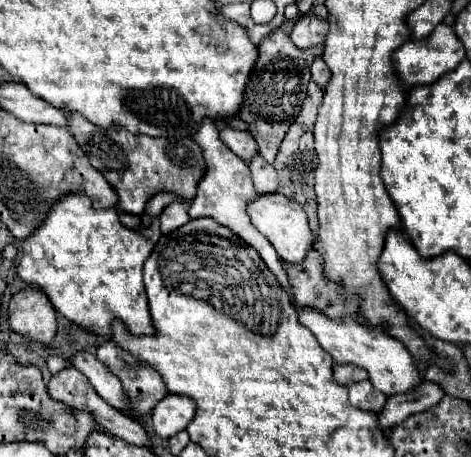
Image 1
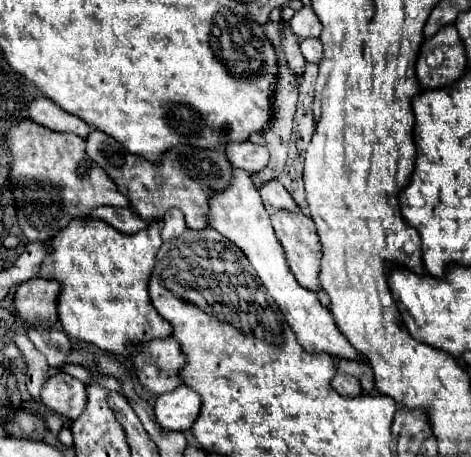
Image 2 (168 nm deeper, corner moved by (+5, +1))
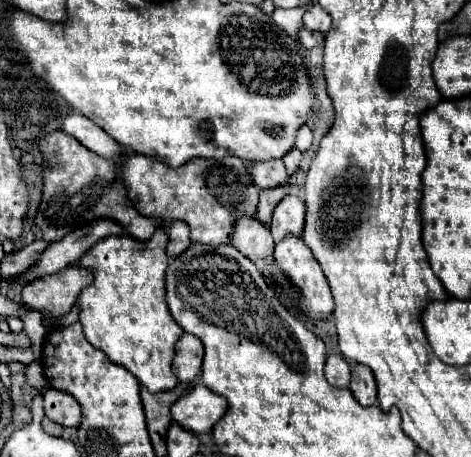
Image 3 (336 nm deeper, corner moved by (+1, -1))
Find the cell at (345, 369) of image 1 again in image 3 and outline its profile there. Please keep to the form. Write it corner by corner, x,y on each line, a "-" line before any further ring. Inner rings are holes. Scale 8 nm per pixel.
360,363
352,365
350,391
354,393
358,403
364,405
364,407
378,403
378,399
376,399
376,381
374,381
374,375
372,375
370,367
364,367

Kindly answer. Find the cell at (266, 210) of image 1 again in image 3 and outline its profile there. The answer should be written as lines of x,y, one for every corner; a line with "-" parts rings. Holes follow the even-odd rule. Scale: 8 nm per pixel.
286,235
280,243
276,243
276,261
280,263
282,271
288,275
288,279
300,287
302,291
302,309
310,315
312,321
324,319
334,311
334,303
332,303
332,293
328,291
328,281
322,273
320,263
316,263
316,257
312,255
312,251
308,251
308,245
304,243
302,237
296,235

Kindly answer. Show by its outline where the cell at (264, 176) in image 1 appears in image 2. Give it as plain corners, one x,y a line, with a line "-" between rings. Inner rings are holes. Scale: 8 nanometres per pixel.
278,179
268,181
268,185
262,185
260,195
262,195
264,207
268,209
268,213
274,213
278,209
286,209
286,211
292,211
292,213
300,211
296,201
290,197
290,193
282,187
282,183

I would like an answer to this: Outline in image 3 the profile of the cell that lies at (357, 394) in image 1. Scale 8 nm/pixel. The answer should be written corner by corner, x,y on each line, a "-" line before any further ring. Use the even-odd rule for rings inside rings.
328,355
324,367
326,379
334,387
348,387
350,385
350,365
340,355

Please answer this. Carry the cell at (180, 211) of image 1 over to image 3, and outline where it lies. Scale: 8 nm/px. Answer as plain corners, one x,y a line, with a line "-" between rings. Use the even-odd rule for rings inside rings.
172,221
170,223
170,227
168,227
168,235
170,235
170,239
168,239
168,249
166,249
166,253
170,255
170,257
176,257
176,255
180,255
184,249
188,249
190,247
190,229
188,229
188,225
184,223
184,221

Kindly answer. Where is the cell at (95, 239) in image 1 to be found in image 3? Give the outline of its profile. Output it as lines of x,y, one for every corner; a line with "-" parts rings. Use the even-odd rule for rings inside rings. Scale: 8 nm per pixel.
158,227
148,241
138,241
130,235
110,235
84,253
78,263
94,275
94,281
78,295
78,321
86,339
102,349
112,363
126,367
150,391
168,391
178,383
172,373
172,359
174,345
184,333
172,319
164,299
166,243
168,233
164,227

